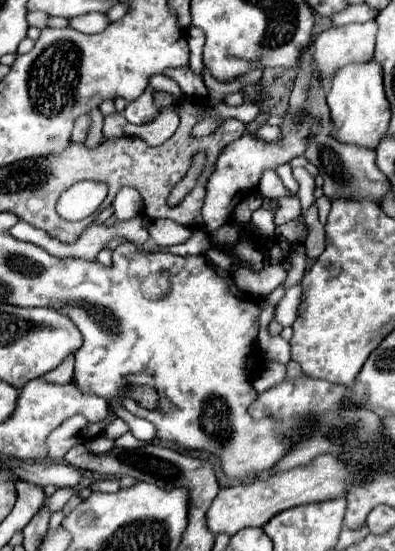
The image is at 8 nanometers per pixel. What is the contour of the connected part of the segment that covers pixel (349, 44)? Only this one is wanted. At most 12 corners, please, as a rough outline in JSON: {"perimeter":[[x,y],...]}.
{"perimeter":[[374,20],[328,28],[314,68],[328,88],[336,70],[374,58]]}

